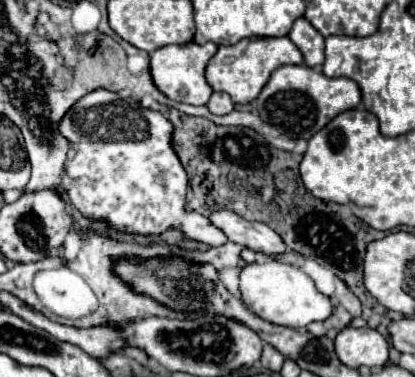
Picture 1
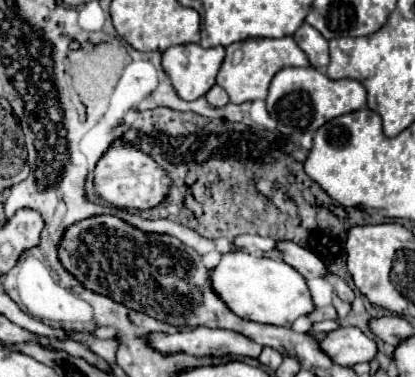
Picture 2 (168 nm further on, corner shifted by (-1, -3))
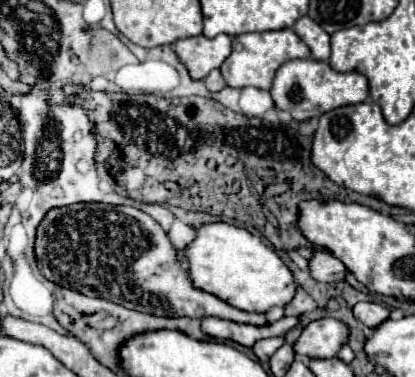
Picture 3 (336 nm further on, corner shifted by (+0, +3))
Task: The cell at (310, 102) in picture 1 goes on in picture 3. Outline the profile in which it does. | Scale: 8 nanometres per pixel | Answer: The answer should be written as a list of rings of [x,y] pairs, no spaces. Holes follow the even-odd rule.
[[[292,59],[286,61],[274,77],[270,95],[276,109],[288,111],[294,121],[308,121],[320,117],[332,109],[362,103],[368,99],[368,81],[360,73],[338,73],[326,61],[314,59]]]

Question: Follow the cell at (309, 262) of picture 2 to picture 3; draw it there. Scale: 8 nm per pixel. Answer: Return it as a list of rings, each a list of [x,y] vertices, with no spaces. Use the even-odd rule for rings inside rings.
[[[314,251],[308,259],[308,271],[316,281],[342,281],[346,267],[328,251]]]

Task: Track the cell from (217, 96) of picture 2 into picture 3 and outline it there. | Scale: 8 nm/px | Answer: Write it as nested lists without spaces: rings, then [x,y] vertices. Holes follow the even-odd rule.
[[[214,69],[214,71],[204,79],[204,83],[206,83],[206,87],[208,87],[210,91],[214,91],[214,93],[216,93],[216,91],[222,91],[222,89],[226,87],[220,69]]]

